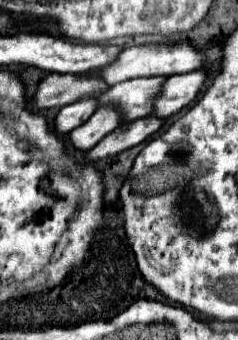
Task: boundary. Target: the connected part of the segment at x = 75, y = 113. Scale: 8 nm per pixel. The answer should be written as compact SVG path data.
M81 99L71 105L65 105L55 117L55 131L59 135L67 135L81 123L85 123L97 109L97 99Z

